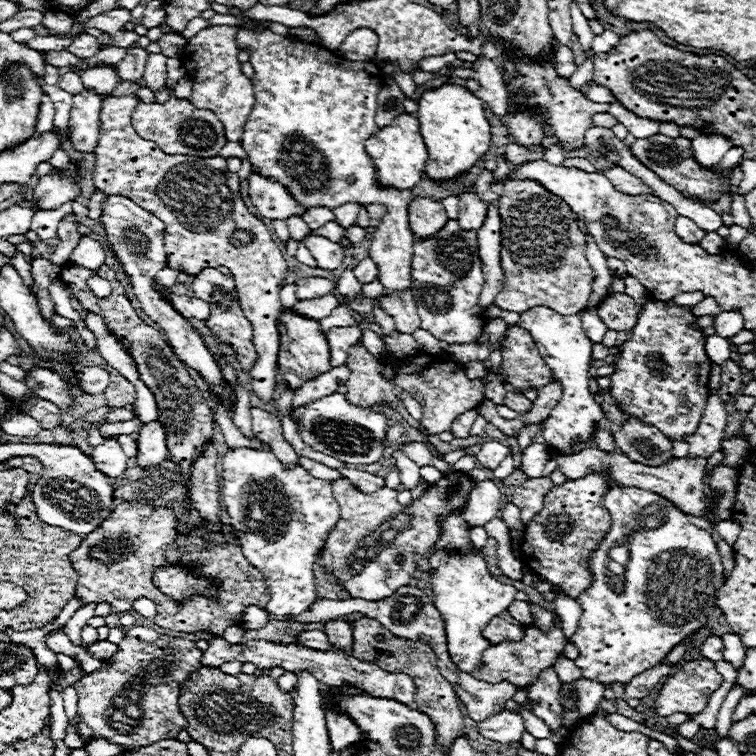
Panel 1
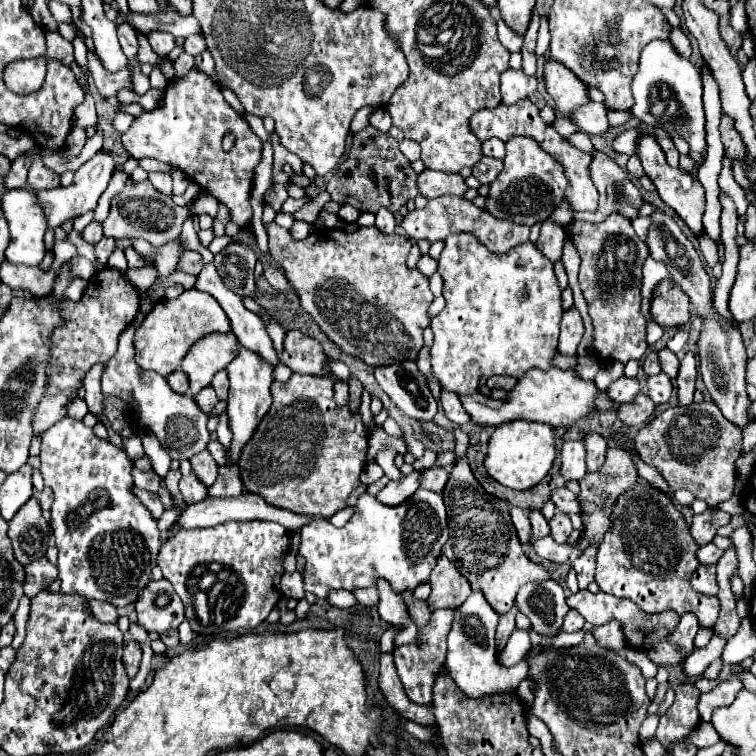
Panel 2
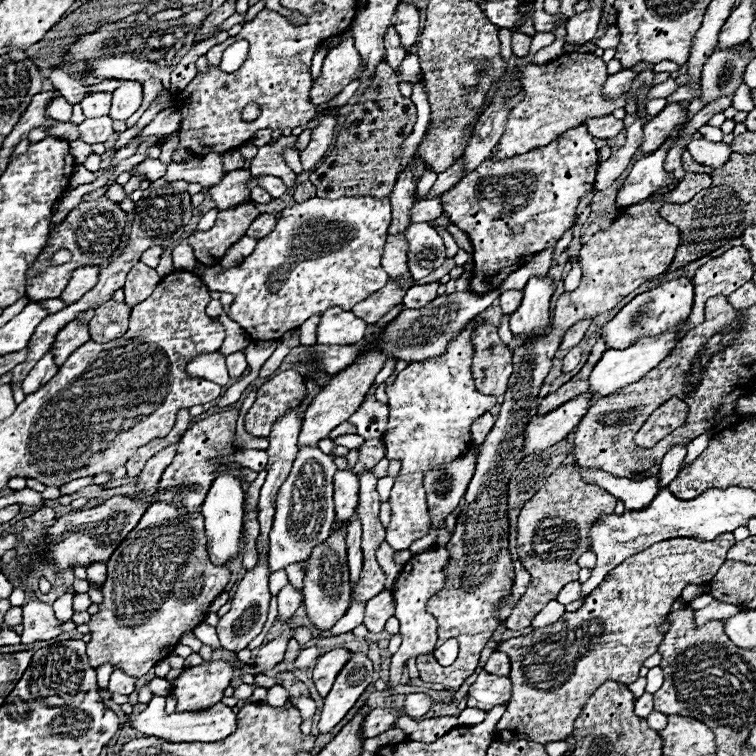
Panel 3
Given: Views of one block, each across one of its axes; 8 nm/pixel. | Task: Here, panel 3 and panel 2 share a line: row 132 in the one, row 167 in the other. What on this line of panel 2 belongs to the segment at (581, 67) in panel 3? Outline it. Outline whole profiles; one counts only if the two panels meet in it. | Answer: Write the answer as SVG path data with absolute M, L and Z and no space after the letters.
M512 138L506 144L504 168L490 184L490 198L486 198L484 210L498 220L512 220L516 224L532 226L536 222L544 222L554 206L562 202L564 188L568 188L568 180L560 164L556 164L548 152L540 150L532 138Z

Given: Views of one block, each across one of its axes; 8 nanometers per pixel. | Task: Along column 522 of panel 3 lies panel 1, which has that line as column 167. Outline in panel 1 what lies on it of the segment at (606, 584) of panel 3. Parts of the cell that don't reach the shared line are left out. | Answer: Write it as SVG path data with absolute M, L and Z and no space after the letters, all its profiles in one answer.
M146 626L130 628L118 652L106 660L108 666L84 674L76 682L78 730L84 742L104 736L108 742L138 750L160 740L176 738L186 728L186 718L178 702L180 686L200 668L200 660L202 650L192 640L164 636Z

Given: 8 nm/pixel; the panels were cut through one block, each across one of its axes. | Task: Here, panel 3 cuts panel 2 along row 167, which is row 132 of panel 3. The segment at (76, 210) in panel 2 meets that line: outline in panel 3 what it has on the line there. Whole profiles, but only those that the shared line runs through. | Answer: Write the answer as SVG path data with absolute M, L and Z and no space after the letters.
M100 116L100 118L86 118L78 128L80 128L80 140L88 144L96 142L106 142L110 134L114 134L112 128L112 118L110 116Z

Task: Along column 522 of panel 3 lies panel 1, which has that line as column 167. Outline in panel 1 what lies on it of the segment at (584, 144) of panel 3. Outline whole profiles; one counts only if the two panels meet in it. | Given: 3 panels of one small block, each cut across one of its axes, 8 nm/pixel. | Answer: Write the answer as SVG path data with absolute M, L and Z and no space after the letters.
M136 96L104 98L100 142L92 172L94 186L108 196L126 196L164 220L164 244L170 268L186 270L190 276L196 276L204 268L220 266L232 272L242 312L254 328L254 348L258 358L250 370L252 388L264 402L270 402L278 378L276 362L280 334L276 322L282 312L278 290L284 284L286 260L266 224L244 206L240 196L240 178L236 172L228 170L226 160L222 156L196 158L162 152L154 142L142 140L132 128L130 112L134 106Z

